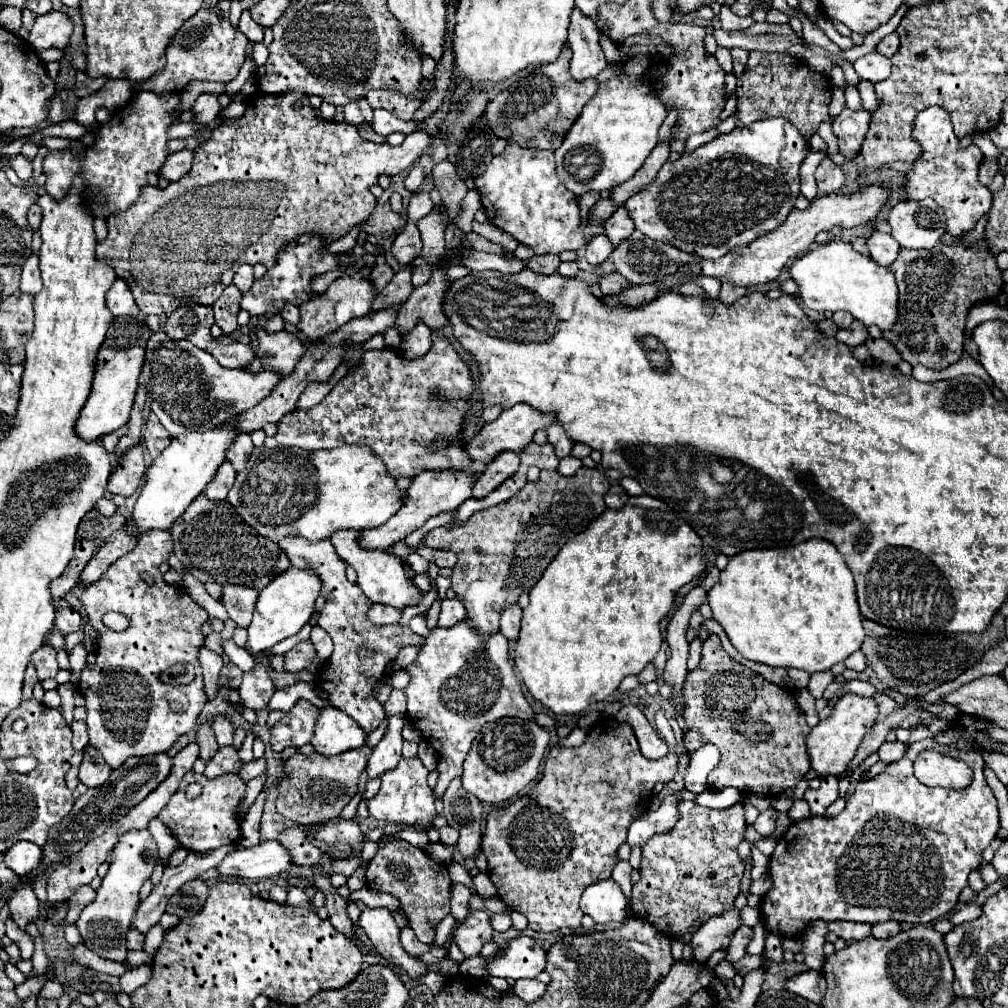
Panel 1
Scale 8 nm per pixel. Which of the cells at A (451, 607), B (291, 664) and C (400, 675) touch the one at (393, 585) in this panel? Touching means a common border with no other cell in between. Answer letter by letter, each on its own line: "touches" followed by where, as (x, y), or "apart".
A: apart
B: apart
C: apart

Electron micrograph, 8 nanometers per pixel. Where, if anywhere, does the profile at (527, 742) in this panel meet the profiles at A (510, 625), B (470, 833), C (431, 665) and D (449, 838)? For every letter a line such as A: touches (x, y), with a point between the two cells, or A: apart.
A: apart
B: touches (469, 792)
C: touches (485, 725)
D: apart

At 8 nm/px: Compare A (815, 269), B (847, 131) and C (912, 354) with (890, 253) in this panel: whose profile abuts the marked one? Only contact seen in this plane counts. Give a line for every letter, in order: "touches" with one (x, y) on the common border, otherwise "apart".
A: touches (876, 261)
B: apart
C: touches (896, 257)

